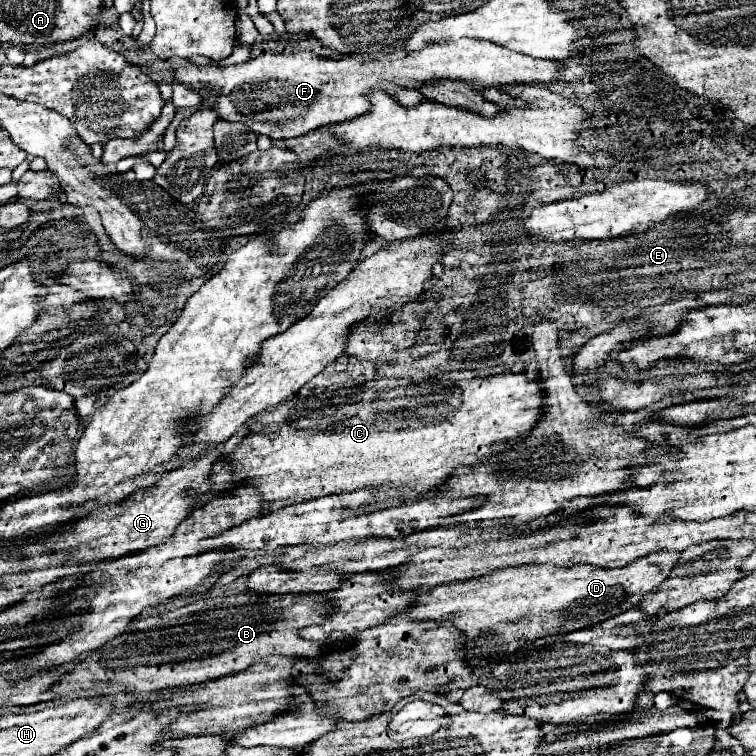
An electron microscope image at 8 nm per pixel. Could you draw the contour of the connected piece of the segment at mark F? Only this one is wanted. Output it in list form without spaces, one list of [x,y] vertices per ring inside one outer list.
[[[462,38],[458,42],[448,42],[448,44],[430,44],[418,52],[392,52],[384,56],[374,56],[371,54],[355,54],[343,59],[322,58],[314,52],[304,52],[296,56],[282,56],[282,54],[270,54],[264,52],[258,58],[252,58],[244,64],[236,66],[196,66],[196,64],[186,64],[180,66],[174,76],[176,82],[182,82],[186,86],[192,86],[196,90],[212,90],[220,92],[218,102],[214,110],[222,120],[230,122],[244,122],[252,132],[256,134],[266,134],[272,140],[280,138],[296,138],[302,136],[310,130],[316,130],[320,126],[330,126],[330,124],[340,124],[348,118],[356,118],[368,110],[368,98],[364,94],[374,88],[382,88],[384,82],[394,82],[398,78],[410,78],[414,82],[422,84],[432,84],[438,80],[460,80],[478,90],[488,102],[500,107],[516,106],[530,107],[528,102],[520,99],[513,99],[504,92],[504,86],[510,84],[552,84],[560,80],[564,72],[564,62],[556,60],[542,60],[542,58],[532,58],[528,54],[520,54],[516,50],[508,50],[506,46],[494,44],[494,42],[484,42],[484,40],[470,40]]]

